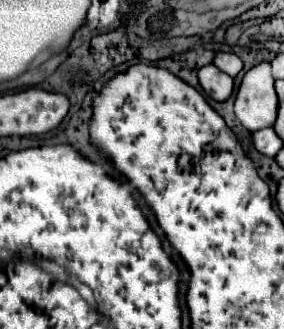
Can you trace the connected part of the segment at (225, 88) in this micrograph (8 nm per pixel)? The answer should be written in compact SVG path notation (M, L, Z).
M206 65L198 71L200 77L200 85L202 89L216 101L226 101L232 93L234 87L234 79L226 73L222 73L220 69L216 69L214 65Z

